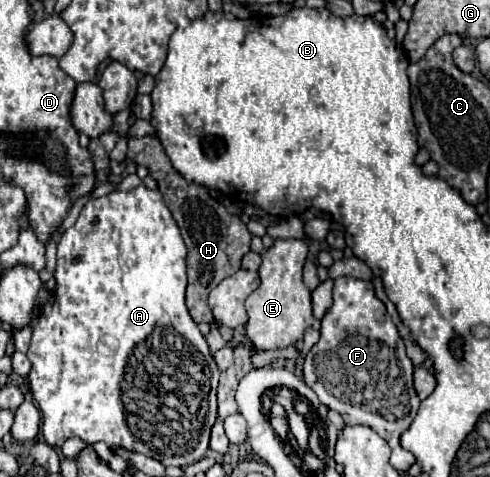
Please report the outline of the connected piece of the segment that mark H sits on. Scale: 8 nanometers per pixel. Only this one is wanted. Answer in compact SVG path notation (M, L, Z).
M148 135L142 139L130 139L128 141L128 157L134 163L144 163L150 171L152 177L158 179L160 183L160 193L164 193L164 201L180 227L180 233L184 237L188 257L188 289L186 289L186 307L190 311L190 317L196 323L212 323L212 311L206 303L208 293L228 275L236 273L240 269L240 261L244 253L250 251L250 231L246 225L236 217L226 211L226 207L218 201L212 199L208 189L204 185L196 185L190 181L184 181L184 177L172 167L162 143Z

